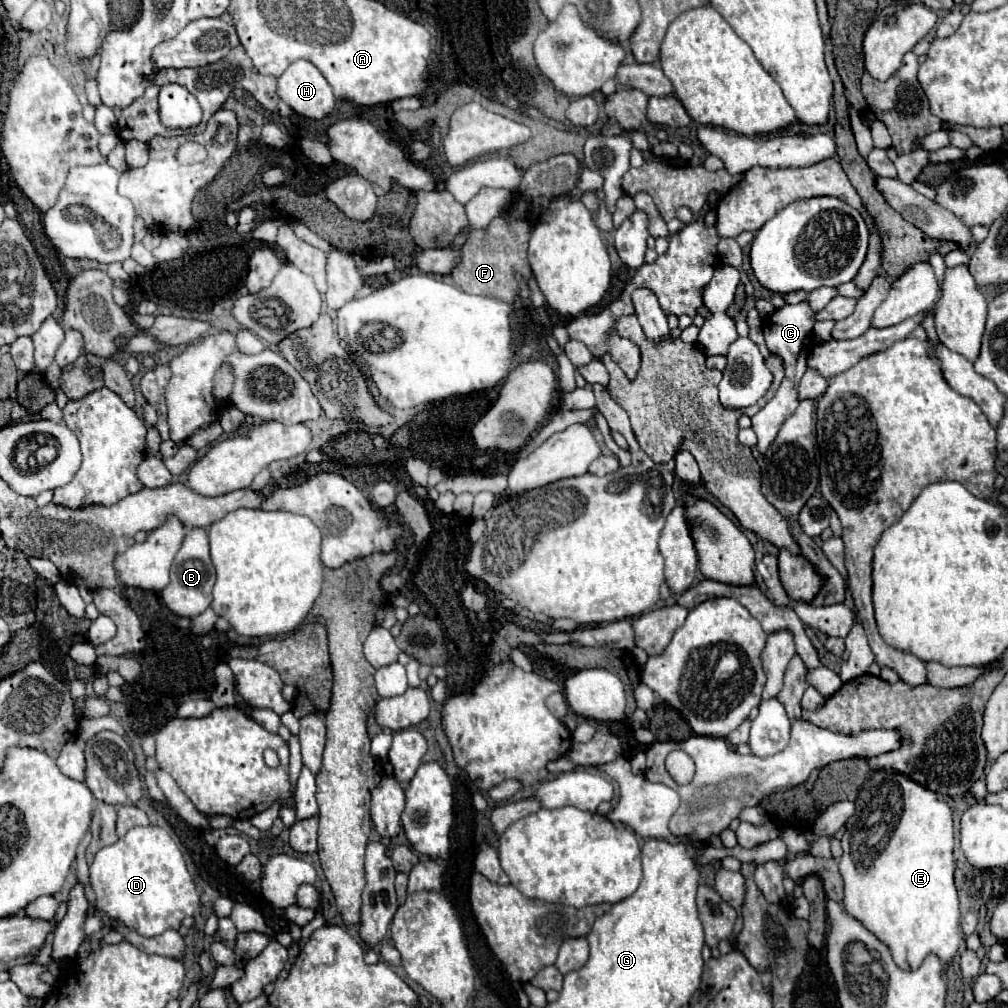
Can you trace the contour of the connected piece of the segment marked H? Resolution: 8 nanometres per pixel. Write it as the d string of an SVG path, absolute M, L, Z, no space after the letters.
M297 60L279 76L279 98L297 114L319 120L335 108L335 98L325 76L309 62Z

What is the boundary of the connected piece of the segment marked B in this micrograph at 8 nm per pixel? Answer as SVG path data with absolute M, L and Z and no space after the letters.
M191 528L187 530L187 536L173 560L171 566L171 582L169 586L161 592L163 602L167 604L167 608L179 616L197 616L201 612L205 612L211 604L211 588L215 582L215 568L211 564L209 558L209 538L207 538L207 530L203 528Z

